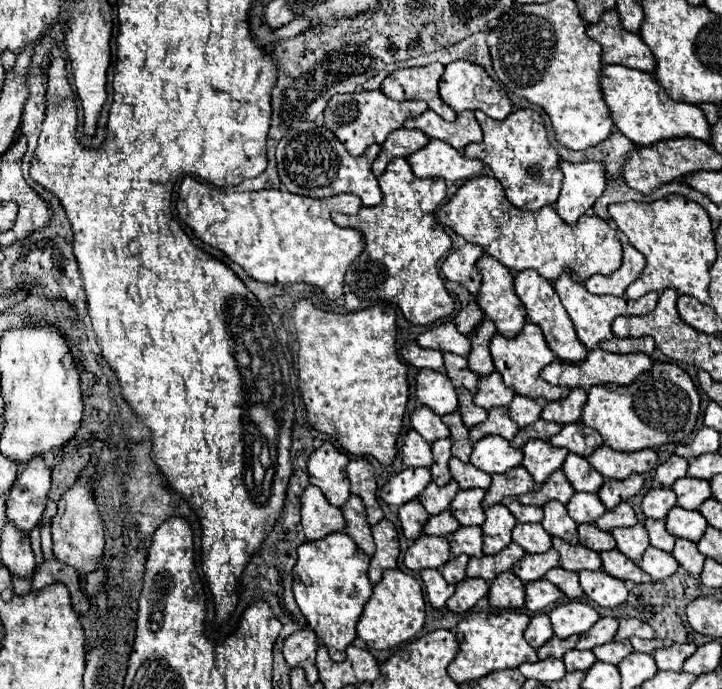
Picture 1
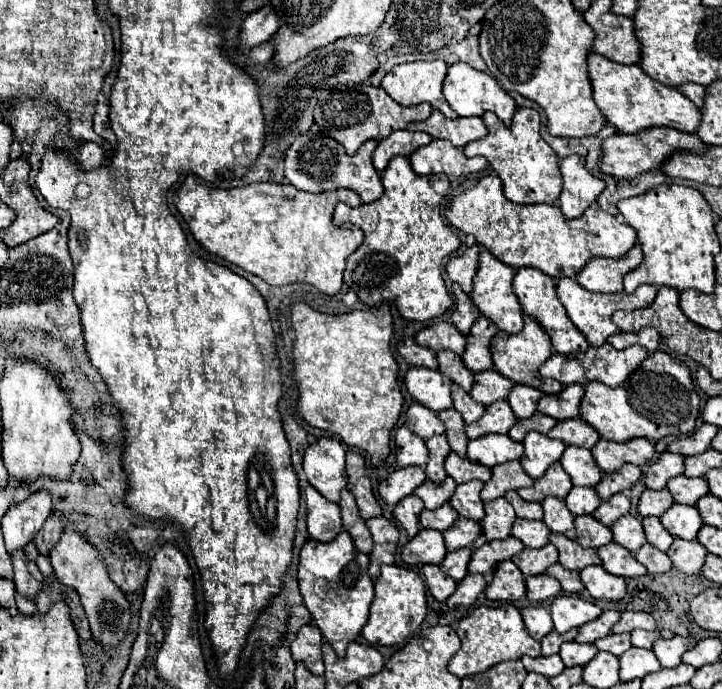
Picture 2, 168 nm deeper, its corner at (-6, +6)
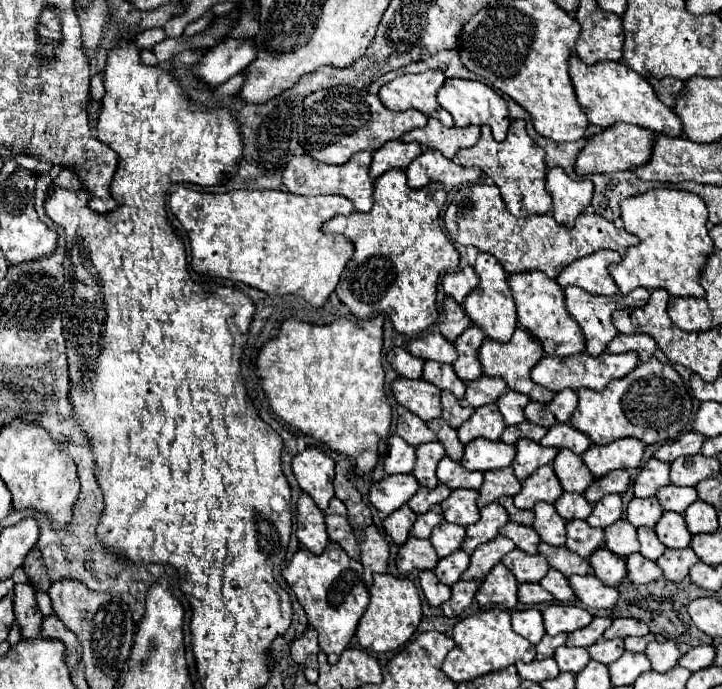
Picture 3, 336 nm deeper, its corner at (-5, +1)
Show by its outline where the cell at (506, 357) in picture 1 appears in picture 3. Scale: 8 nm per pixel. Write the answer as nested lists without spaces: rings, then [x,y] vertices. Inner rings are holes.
[[[517,328],[513,338],[505,344],[501,342],[495,342],[491,338],[487,338],[479,350],[479,364],[481,364],[481,370],[485,376],[499,376],[507,382],[507,388],[515,390],[515,392],[521,392],[525,396],[529,396],[531,400],[535,402],[541,402],[541,404],[549,404],[553,400],[553,392],[549,392],[547,388],[541,388],[537,384],[531,382],[531,368],[543,358],[543,348],[541,344],[537,342],[537,338],[533,334],[529,334],[527,330],[523,328]]]

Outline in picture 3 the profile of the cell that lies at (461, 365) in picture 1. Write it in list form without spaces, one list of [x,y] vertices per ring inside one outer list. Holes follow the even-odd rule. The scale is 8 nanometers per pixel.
[[[425,362],[423,366],[423,380],[435,384],[439,390],[449,390],[457,400],[463,398],[465,394],[465,382],[457,378],[453,368],[449,364],[439,364],[439,362]]]

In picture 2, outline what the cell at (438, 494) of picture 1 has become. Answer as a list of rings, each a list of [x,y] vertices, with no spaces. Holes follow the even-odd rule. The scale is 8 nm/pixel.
[[[446,477],[446,481],[442,481],[442,483],[424,481],[414,491],[414,495],[418,495],[424,501],[426,509],[438,509],[440,505],[450,501],[450,497],[454,495],[454,489],[456,489],[456,481],[452,477]]]

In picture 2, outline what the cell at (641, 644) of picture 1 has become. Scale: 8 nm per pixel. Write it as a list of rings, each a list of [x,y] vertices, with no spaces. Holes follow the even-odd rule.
[[[636,629],[632,631],[632,645],[634,647],[642,647],[642,649],[652,649],[654,641],[660,637],[660,631],[644,631],[644,629]]]

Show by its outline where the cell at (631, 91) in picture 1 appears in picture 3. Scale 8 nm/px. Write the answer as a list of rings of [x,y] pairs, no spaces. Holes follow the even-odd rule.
[[[571,54],[569,76],[571,76],[577,102],[581,104],[589,124],[609,128],[611,124],[625,122],[625,124],[647,128],[655,134],[681,136],[681,122],[677,114],[653,94],[653,88],[643,76],[635,74],[635,70],[625,66],[623,62],[609,60],[609,62],[597,62],[597,64],[583,64],[577,58],[577,54]]]

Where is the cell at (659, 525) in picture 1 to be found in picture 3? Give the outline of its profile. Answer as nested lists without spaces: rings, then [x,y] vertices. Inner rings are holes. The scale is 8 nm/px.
[[[637,528],[637,536],[639,536],[639,542],[641,542],[639,552],[647,560],[657,560],[665,552],[665,546],[659,542],[659,538],[657,538],[653,528]]]

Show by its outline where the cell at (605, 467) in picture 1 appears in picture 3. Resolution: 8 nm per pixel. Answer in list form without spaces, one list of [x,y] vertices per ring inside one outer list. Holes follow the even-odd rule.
[[[621,438],[605,446],[591,444],[589,450],[581,458],[585,466],[589,468],[589,472],[595,478],[599,478],[617,468],[625,468],[625,470],[639,468],[641,458],[643,458],[643,448],[645,444],[639,440],[635,442],[635,438]]]

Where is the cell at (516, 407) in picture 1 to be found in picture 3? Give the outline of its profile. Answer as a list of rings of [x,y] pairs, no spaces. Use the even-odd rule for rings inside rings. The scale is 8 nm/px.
[[[505,390],[505,394],[501,394],[501,398],[497,400],[497,406],[499,406],[507,426],[515,426],[521,420],[525,420],[523,408],[527,406],[527,402],[529,402],[529,398],[525,394],[517,394],[513,390]]]

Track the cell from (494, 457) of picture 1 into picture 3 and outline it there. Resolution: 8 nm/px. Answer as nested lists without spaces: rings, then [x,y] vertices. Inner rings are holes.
[[[475,438],[469,444],[465,444],[465,454],[461,460],[461,466],[465,470],[497,470],[511,466],[515,458],[515,446],[505,444],[501,440],[485,440],[485,438]]]

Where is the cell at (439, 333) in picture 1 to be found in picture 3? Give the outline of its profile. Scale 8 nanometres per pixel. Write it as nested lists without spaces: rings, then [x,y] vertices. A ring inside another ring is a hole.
[[[439,332],[411,340],[407,344],[407,352],[423,360],[433,360],[433,362],[443,362],[443,364],[453,364],[457,358],[455,346],[447,342]]]

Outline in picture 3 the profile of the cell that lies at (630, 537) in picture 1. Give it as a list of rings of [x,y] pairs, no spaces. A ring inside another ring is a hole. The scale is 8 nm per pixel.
[[[625,518],[617,520],[613,526],[605,528],[605,546],[617,554],[627,558],[633,552],[639,552],[639,542],[637,542],[637,530],[633,524],[629,524]]]

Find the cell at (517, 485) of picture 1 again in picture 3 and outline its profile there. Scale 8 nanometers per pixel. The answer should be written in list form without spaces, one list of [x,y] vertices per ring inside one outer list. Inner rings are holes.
[[[499,468],[485,472],[483,486],[479,488],[477,506],[483,508],[495,502],[499,496],[515,496],[521,492],[521,482],[515,478],[511,468]]]

